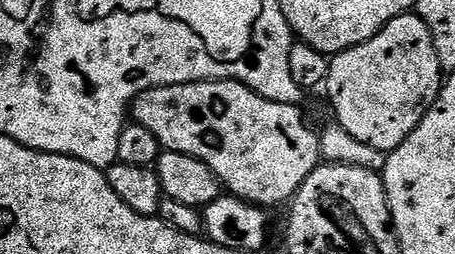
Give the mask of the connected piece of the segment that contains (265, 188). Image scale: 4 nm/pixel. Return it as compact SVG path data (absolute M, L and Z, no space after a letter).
M208 81L206 83L178 83L168 87L154 87L141 93L131 104L129 115L134 122L145 125L157 137L163 151L185 153L197 157L219 178L220 184L237 199L272 209L295 198L299 186L321 162L321 139L311 132L303 120L300 108L294 103L278 103L250 91L244 83Z

